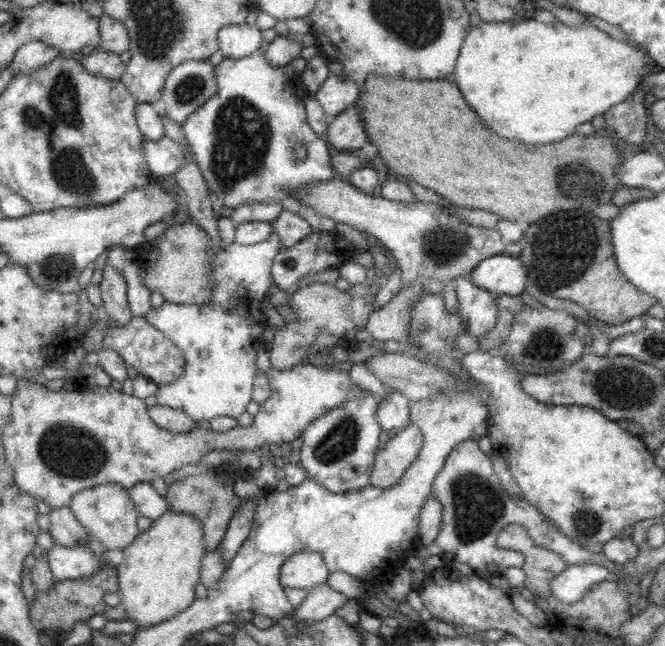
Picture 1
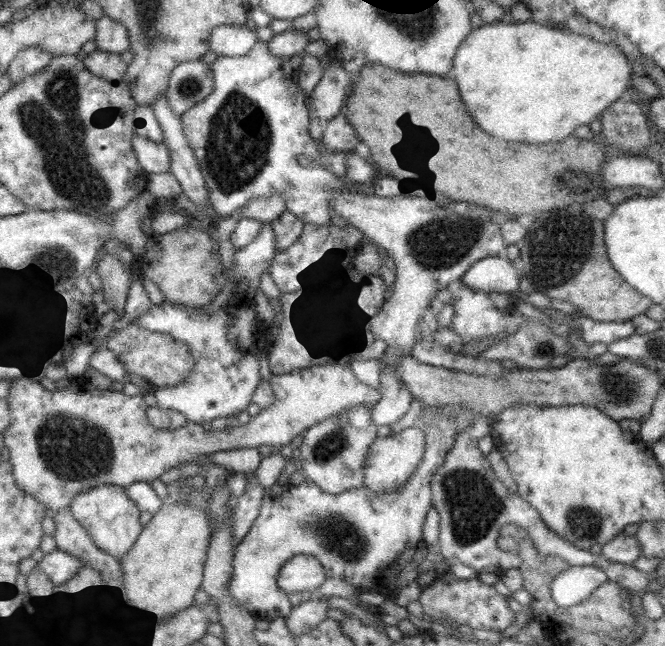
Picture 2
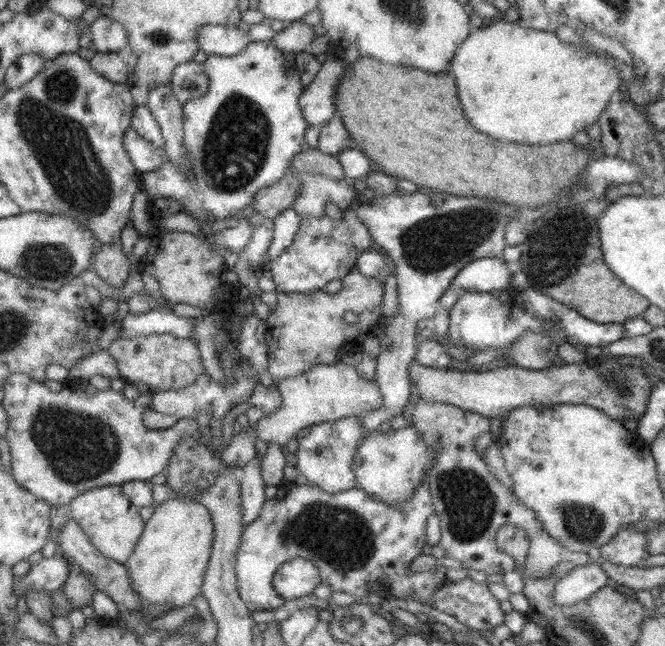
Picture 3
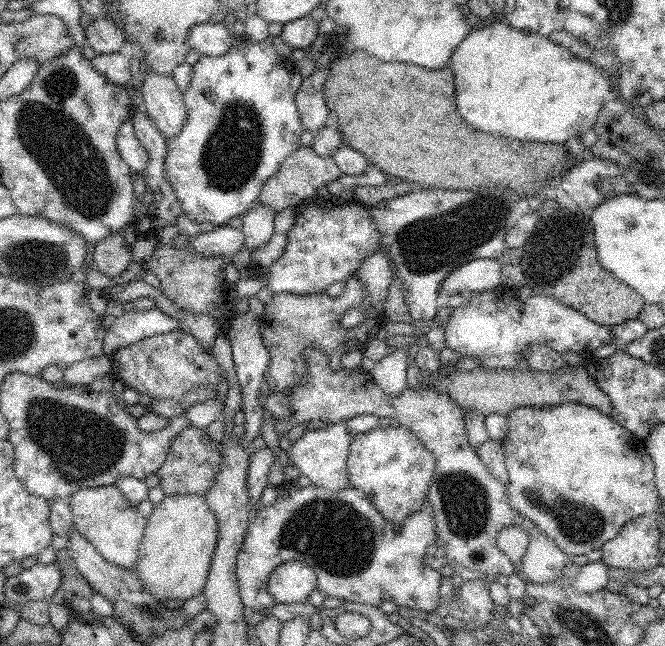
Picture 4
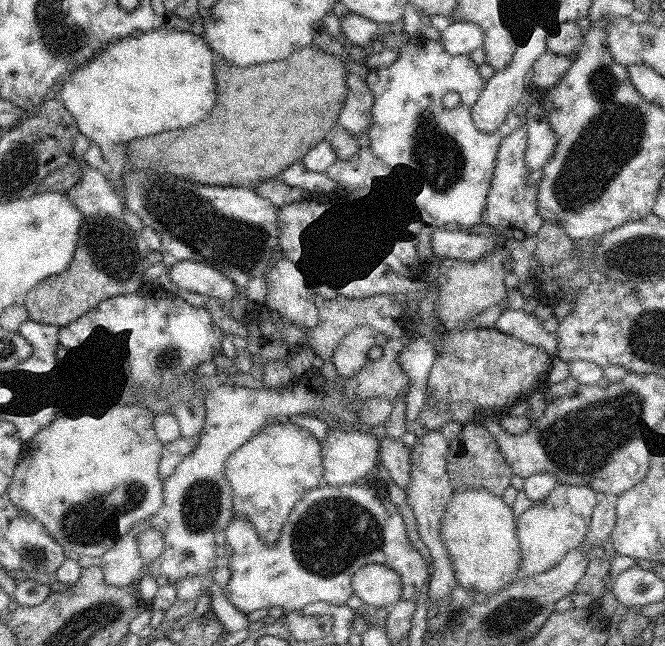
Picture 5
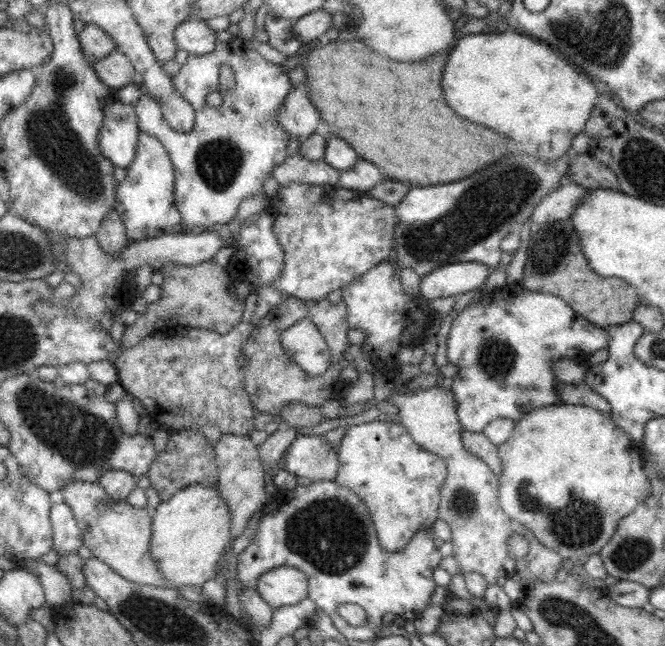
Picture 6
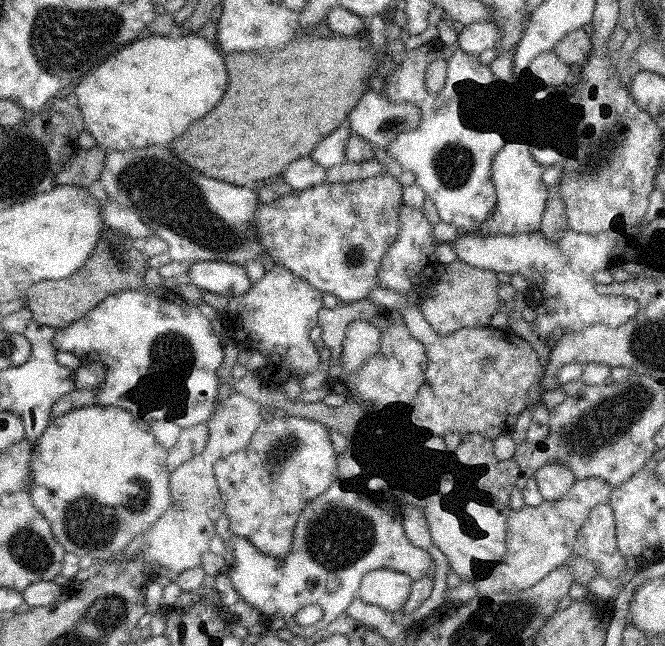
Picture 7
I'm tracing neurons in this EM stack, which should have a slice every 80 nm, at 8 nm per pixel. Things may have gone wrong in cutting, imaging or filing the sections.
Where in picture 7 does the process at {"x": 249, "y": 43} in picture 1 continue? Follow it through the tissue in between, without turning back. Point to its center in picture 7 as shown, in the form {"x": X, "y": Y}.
{"x": 475, "y": 38}

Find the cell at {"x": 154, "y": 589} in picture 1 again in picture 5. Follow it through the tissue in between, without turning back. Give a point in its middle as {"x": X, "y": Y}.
{"x": 479, "y": 530}

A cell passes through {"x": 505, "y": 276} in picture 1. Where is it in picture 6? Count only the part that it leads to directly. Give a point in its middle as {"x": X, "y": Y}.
{"x": 449, "y": 281}

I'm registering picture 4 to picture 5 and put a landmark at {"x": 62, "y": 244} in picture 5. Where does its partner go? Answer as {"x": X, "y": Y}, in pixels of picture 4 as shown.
{"x": 602, "y": 244}

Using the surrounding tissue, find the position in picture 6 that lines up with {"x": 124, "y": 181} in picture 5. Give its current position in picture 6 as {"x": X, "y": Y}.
{"x": 540, "y": 181}

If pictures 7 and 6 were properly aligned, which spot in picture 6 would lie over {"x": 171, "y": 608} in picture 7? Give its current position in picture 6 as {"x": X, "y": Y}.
{"x": 493, "y": 608}

